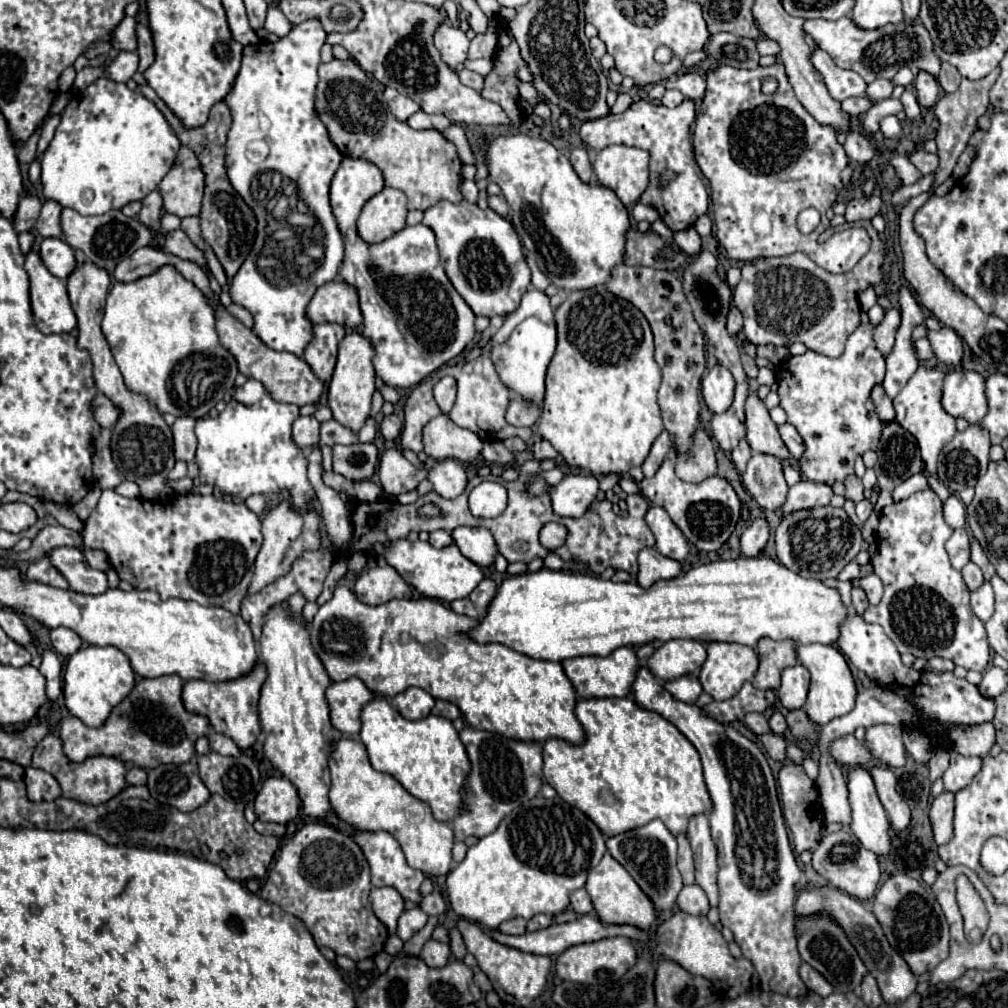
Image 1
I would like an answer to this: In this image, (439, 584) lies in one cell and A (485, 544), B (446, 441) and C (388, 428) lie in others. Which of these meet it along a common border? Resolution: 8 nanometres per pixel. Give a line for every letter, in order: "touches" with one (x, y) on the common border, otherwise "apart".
A: touches (468, 558)
B: apart
C: apart

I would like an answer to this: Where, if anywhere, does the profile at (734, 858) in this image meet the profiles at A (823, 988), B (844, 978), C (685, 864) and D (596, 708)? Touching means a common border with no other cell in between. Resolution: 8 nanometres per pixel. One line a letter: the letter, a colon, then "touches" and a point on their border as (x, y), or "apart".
A: touches (801, 978)
B: touches (797, 940)
C: apart
D: touches (688, 740)

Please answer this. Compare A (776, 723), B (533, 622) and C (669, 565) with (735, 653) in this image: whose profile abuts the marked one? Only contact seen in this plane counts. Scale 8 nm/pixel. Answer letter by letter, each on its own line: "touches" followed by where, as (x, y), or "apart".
A: apart
B: touches (732, 642)
C: apart

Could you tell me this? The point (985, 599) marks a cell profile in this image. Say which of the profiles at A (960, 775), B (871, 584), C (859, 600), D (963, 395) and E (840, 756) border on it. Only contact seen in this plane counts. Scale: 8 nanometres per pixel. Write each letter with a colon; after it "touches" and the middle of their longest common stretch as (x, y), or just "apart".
A: apart
B: apart
C: apart
D: apart
E: apart

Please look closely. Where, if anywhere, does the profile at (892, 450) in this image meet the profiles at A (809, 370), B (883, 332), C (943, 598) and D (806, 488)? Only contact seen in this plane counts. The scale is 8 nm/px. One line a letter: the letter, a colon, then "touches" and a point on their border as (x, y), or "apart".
A: touches (880, 437)
B: apart
C: touches (885, 506)
D: apart

